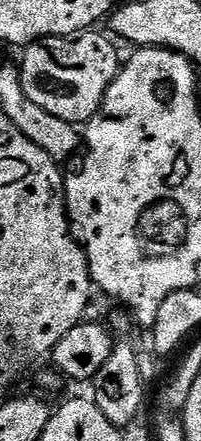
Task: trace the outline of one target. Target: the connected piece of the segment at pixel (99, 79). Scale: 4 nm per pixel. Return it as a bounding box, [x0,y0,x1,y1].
[18,33,121,125]

